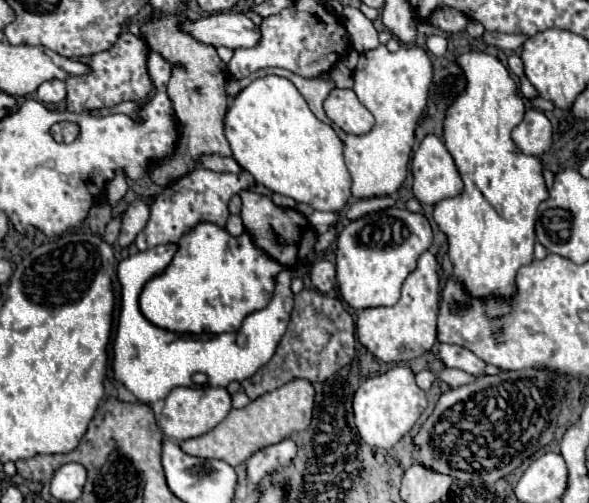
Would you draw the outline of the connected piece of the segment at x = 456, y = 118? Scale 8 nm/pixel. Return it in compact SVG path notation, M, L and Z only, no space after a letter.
M482 51L461 53L460 56L457 55L457 63L464 73L467 86L463 89L463 95L459 95L459 99L455 99L455 103L451 103L447 109L447 119L443 123L443 141L459 169L463 191L455 197L439 201L435 205L433 219L447 235L451 245L451 263L455 277L471 291L473 297L511 295L515 291L517 269L533 261L537 207L543 199L547 199L547 187L541 175L543 165L539 157L523 155L511 139L511 131L523 121L525 101L509 69L497 57Z

